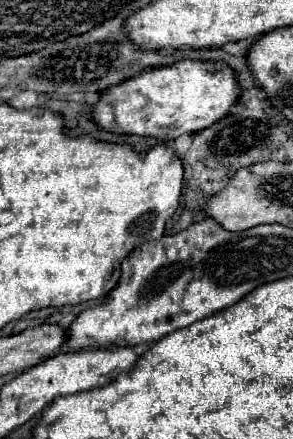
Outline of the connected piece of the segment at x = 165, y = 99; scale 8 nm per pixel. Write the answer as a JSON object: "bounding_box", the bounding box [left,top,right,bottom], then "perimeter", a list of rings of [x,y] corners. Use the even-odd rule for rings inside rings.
{"bounding_box":[94,58,242,142],"perimeter":[[[184,58],[172,66],[146,70],[118,86],[108,88],[94,106],[94,122],[110,132],[138,134],[170,142],[180,134],[194,134],[222,120],[240,102],[240,96],[242,86],[238,76],[226,62]]]}

